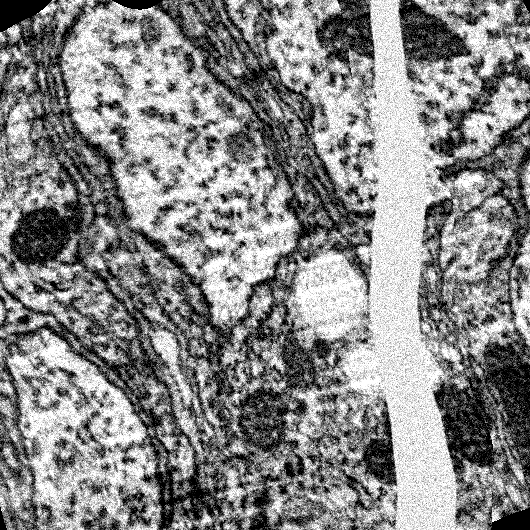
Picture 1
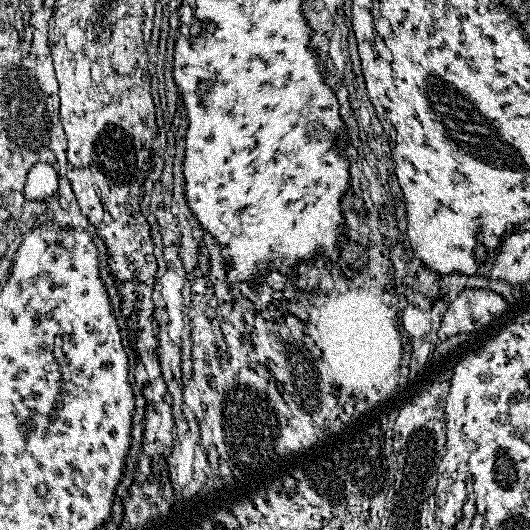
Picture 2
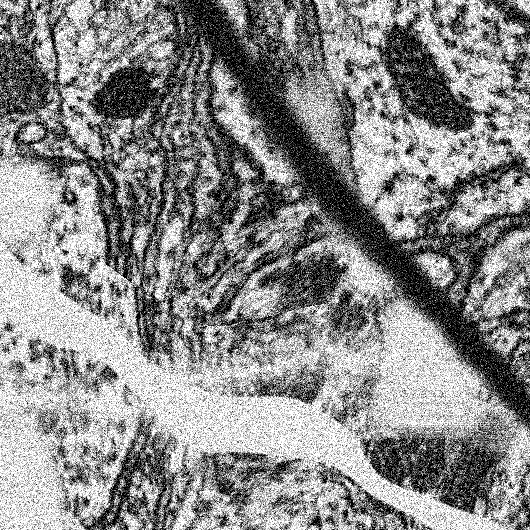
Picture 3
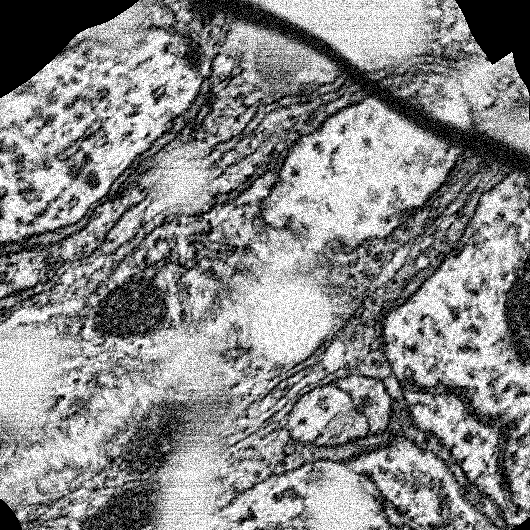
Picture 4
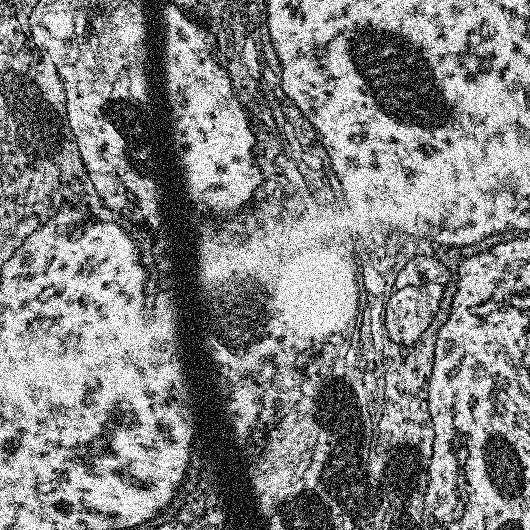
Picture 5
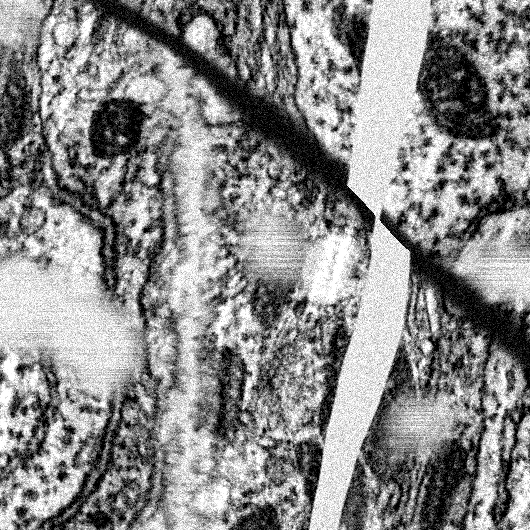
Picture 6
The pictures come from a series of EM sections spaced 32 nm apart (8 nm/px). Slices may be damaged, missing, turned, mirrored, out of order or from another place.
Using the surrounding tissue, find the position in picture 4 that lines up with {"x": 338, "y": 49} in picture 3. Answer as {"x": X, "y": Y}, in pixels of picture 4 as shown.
{"x": 505, "y": 199}

